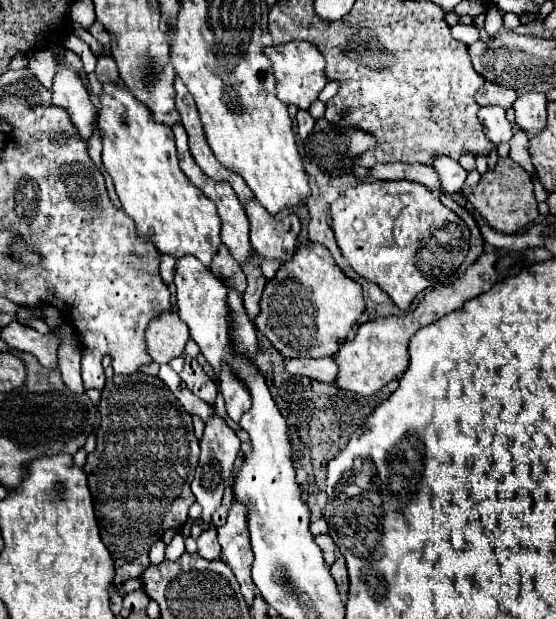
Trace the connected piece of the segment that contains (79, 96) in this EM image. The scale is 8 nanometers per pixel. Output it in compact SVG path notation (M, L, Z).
M59 63L59 69L61 69L61 73L55 75L53 89L51 89L53 103L69 111L71 121L77 127L81 139L89 141L93 135L95 107L89 99L87 89L83 87L81 79L73 71L65 69L61 63Z

